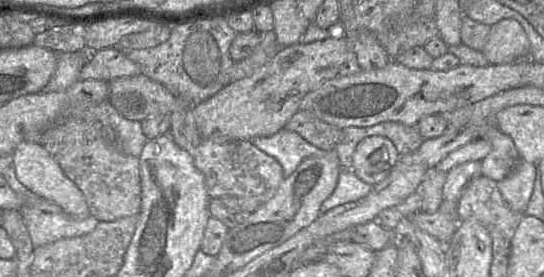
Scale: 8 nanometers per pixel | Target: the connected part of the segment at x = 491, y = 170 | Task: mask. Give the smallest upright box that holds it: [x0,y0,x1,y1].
[481,125,520,183]

